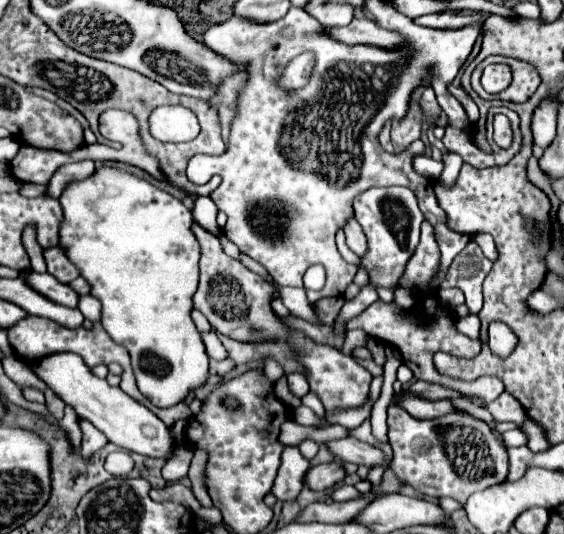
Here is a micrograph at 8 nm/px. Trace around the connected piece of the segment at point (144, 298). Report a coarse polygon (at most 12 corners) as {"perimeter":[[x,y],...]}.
{"perimeter":[[114,166],[60,246],[158,408],[208,380],[192,212]]}

